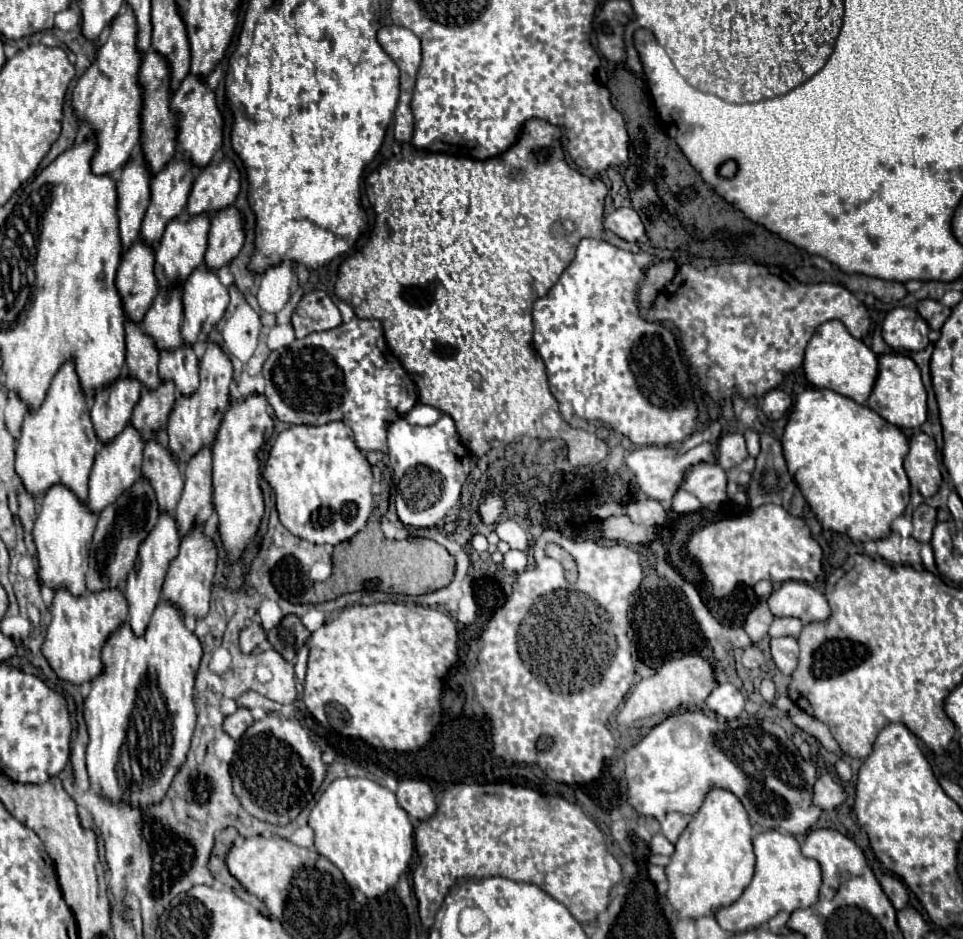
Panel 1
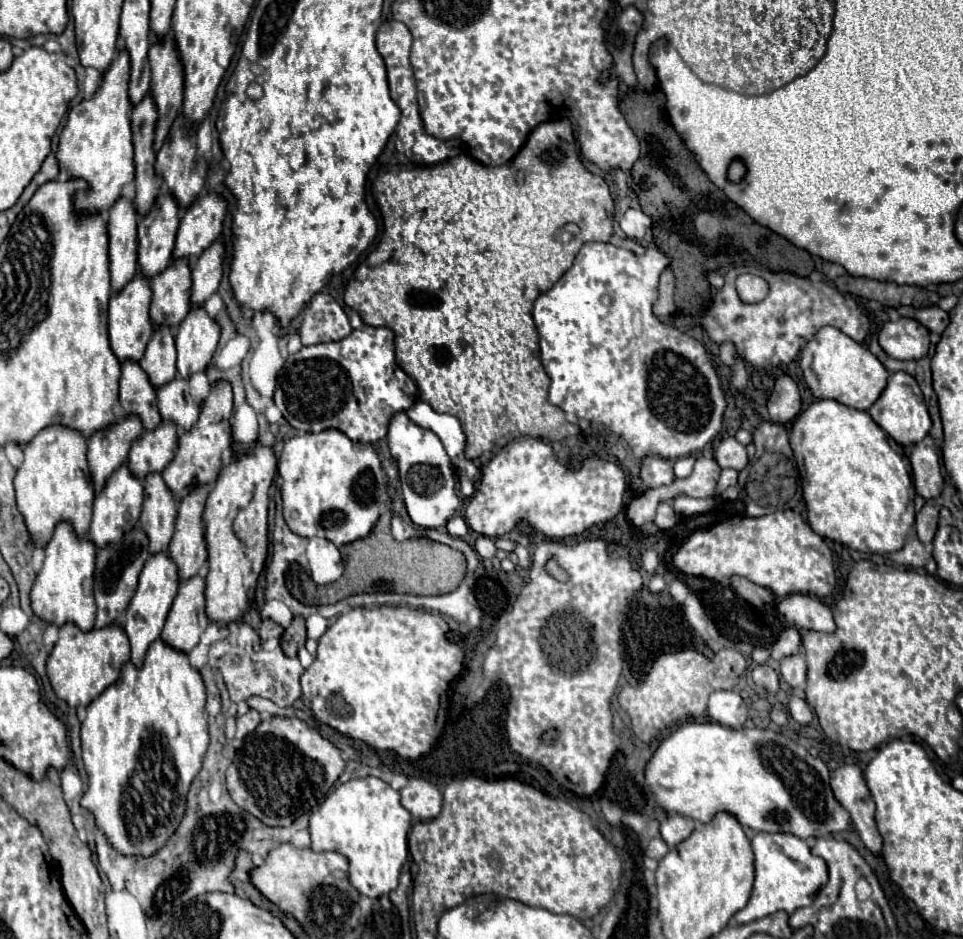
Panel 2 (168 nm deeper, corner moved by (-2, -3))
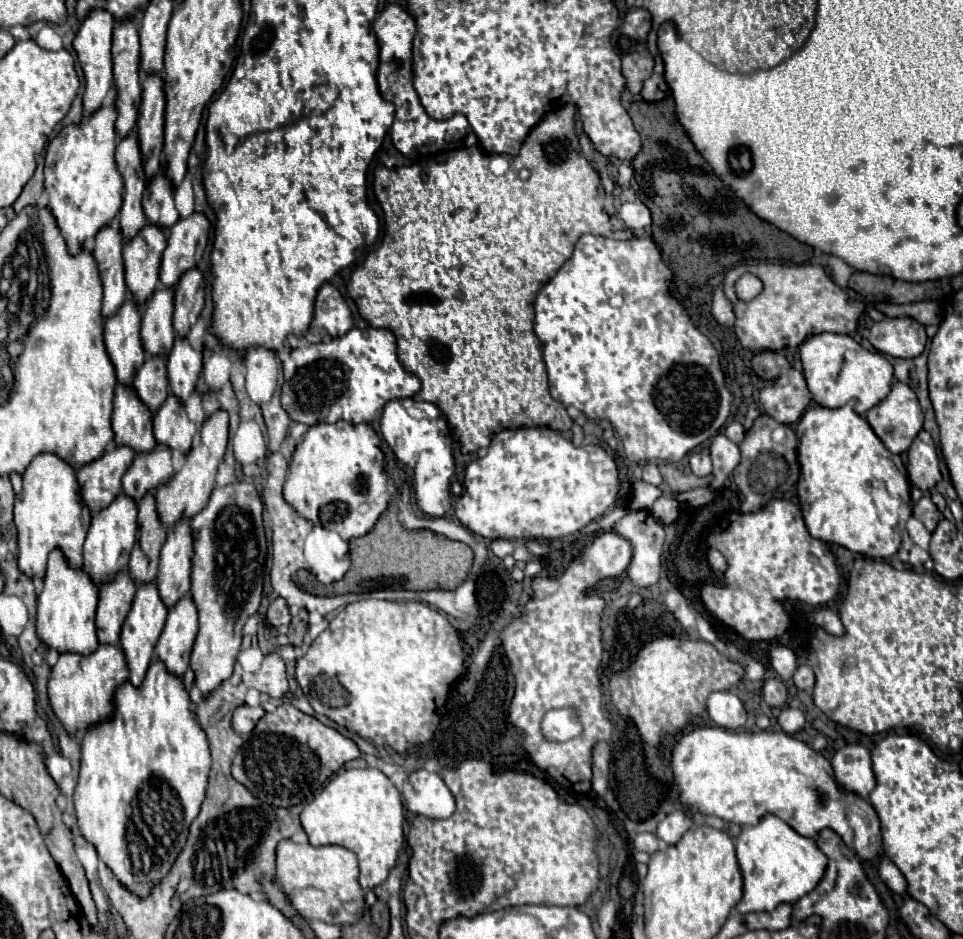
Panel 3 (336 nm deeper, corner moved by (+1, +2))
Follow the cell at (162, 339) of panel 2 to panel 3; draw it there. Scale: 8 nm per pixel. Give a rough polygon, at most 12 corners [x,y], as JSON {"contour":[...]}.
{"contour":[[147,354],[133,382],[155,412],[167,396],[167,360]]}

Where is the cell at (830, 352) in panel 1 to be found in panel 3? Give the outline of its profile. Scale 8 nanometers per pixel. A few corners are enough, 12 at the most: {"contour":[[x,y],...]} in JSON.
{"contour":[[851,336],[799,346],[821,406],[863,416],[891,390],[893,366]]}

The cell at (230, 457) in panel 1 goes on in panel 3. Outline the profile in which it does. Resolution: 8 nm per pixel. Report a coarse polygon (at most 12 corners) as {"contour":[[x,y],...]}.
{"contour":[[249,480],[191,518],[191,666],[205,696],[233,674],[261,604],[263,502]]}

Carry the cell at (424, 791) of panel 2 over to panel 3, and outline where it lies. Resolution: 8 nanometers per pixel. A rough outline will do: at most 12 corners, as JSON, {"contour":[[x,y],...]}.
{"contour":[[417,770],[403,784],[413,814],[449,818],[455,798],[439,774]]}

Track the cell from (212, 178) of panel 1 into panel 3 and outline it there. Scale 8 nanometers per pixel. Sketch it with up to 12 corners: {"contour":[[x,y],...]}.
{"contour":[[195,212],[169,228],[161,282],[175,286],[201,260],[209,220]]}

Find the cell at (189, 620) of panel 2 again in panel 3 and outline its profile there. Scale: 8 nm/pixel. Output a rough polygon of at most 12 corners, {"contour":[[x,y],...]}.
{"contour":[[187,594],[169,608],[155,656],[183,676],[197,636]]}

